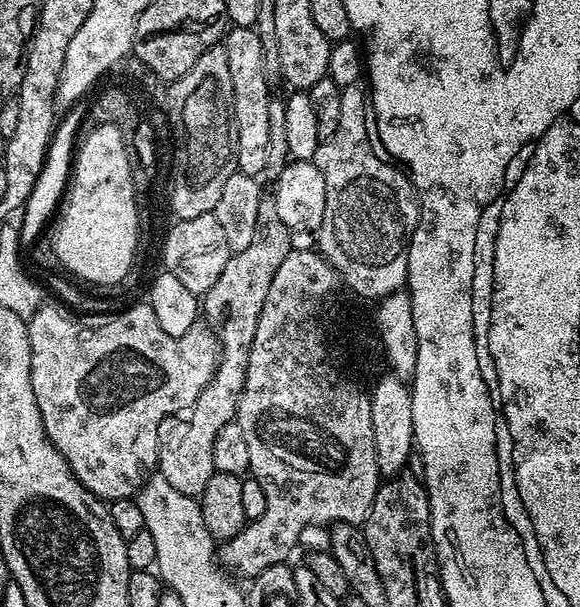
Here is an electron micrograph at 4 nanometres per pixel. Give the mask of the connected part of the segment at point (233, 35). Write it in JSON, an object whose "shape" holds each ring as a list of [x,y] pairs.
{"shape":[[[236,25],[226,30],[222,44],[229,55],[229,79],[233,79],[233,115],[237,123],[235,163],[238,172],[259,177],[265,171],[268,155],[269,103],[273,100],[272,86],[265,75],[261,39],[254,28]]]}

